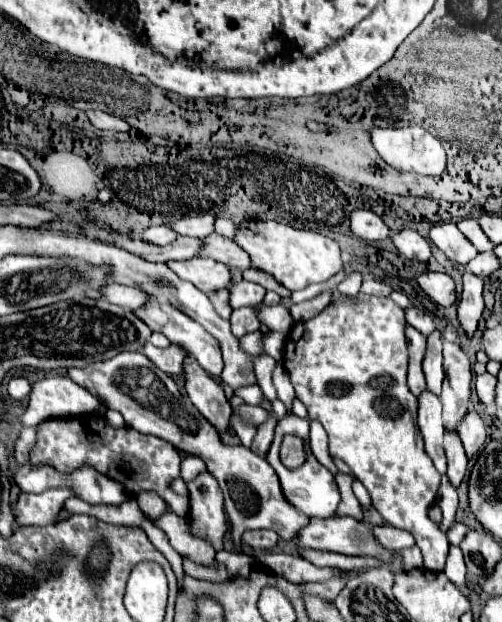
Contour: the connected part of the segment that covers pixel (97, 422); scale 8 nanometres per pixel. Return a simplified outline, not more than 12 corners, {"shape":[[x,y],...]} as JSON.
{"shape":[[86,415],[40,425],[30,463],[90,463],[128,495],[156,491],[178,515],[168,441]]}

